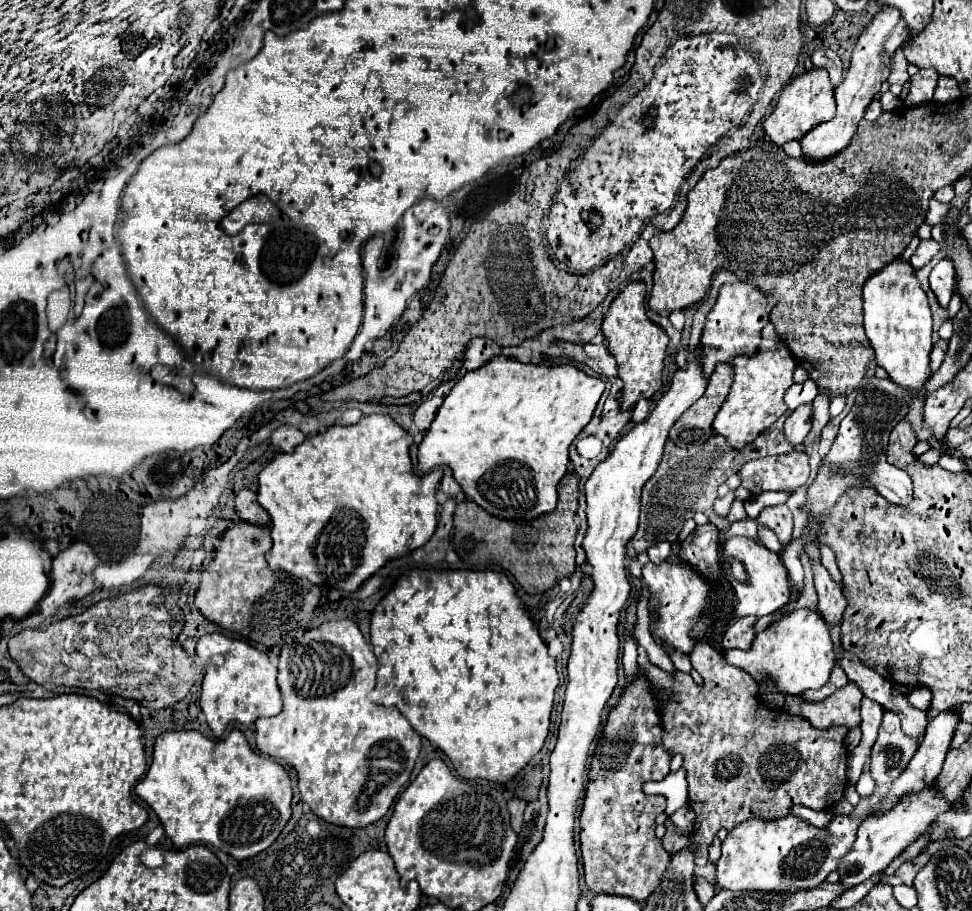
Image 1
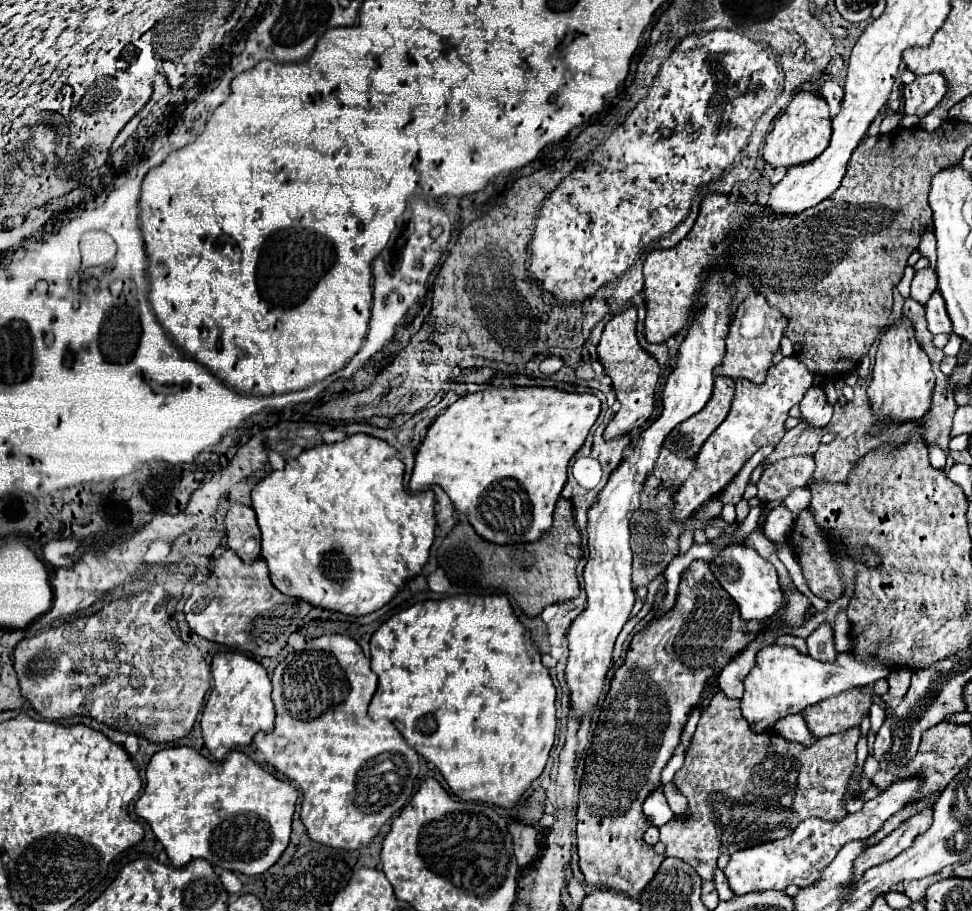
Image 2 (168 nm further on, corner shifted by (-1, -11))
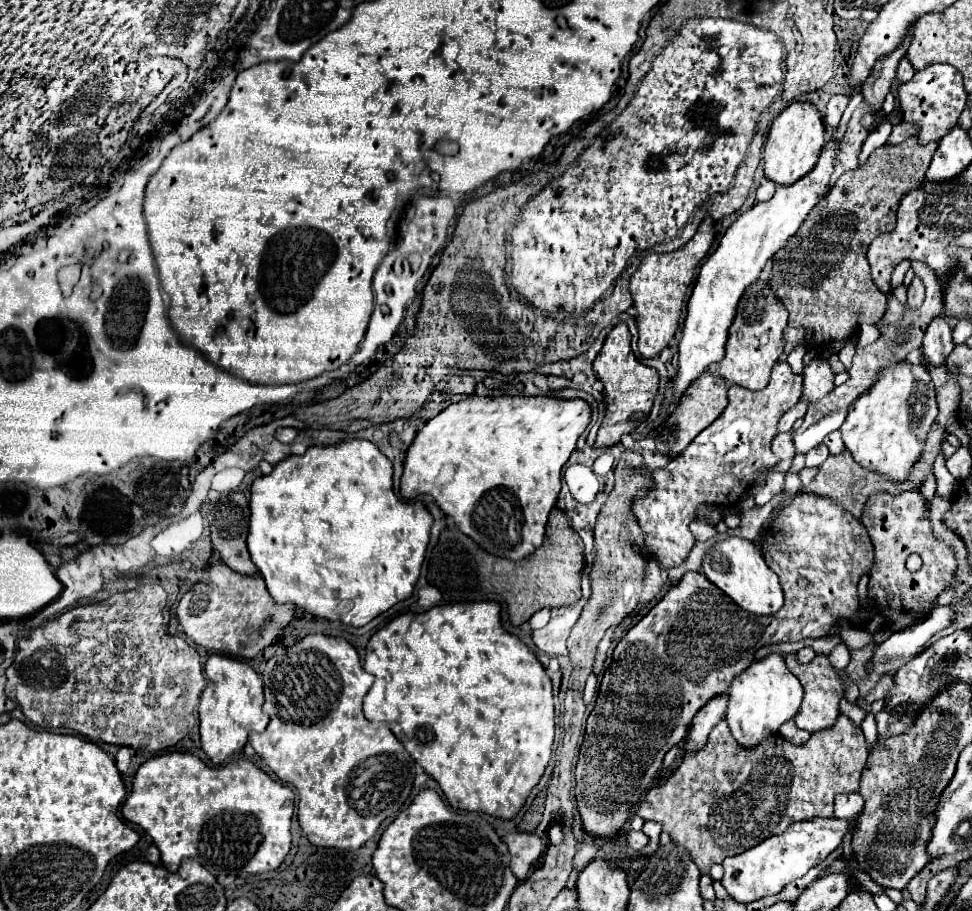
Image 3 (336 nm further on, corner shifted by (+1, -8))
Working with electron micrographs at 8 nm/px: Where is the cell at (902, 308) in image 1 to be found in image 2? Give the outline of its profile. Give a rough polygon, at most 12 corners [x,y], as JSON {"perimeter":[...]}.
{"perimeter":[[900,316],[878,342],[868,388],[876,420],[922,418],[934,372]]}

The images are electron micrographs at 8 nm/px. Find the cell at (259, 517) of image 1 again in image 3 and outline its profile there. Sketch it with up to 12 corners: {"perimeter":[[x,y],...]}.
{"perimeter":[[228,493],[208,505],[214,551],[242,575],[258,569],[246,547],[248,499]]}

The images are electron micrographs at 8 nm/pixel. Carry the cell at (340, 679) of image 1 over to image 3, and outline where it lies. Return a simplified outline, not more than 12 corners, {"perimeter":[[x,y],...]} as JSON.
{"perimeter":[[306,635],[262,671],[248,743],[312,845],[358,849],[414,761],[362,713],[374,677]]}

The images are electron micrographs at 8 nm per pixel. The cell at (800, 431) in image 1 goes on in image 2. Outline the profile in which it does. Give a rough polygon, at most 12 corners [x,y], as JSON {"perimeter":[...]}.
{"perimeter":[[820,386],[802,402],[802,420],[822,428],[832,420],[832,406]]}

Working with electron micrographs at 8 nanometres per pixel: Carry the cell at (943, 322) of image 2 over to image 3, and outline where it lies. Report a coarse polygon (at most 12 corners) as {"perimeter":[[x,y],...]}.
{"perimeter":[[940,317],[926,329],[922,357],[926,367],[946,365],[952,329]]}

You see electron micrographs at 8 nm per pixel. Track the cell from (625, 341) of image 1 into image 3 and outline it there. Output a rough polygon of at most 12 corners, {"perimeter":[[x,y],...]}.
{"perimeter":[[630,331],[608,333],[594,373],[606,415],[594,447],[648,419],[658,371],[636,361]]}

